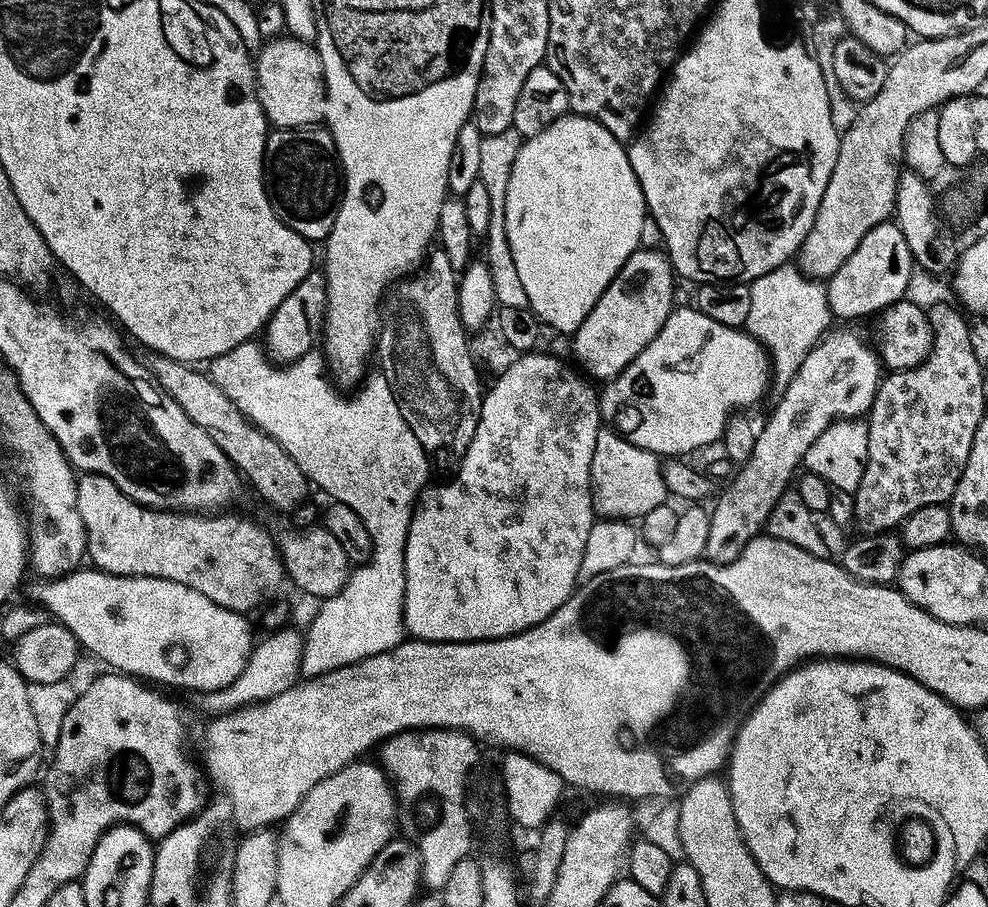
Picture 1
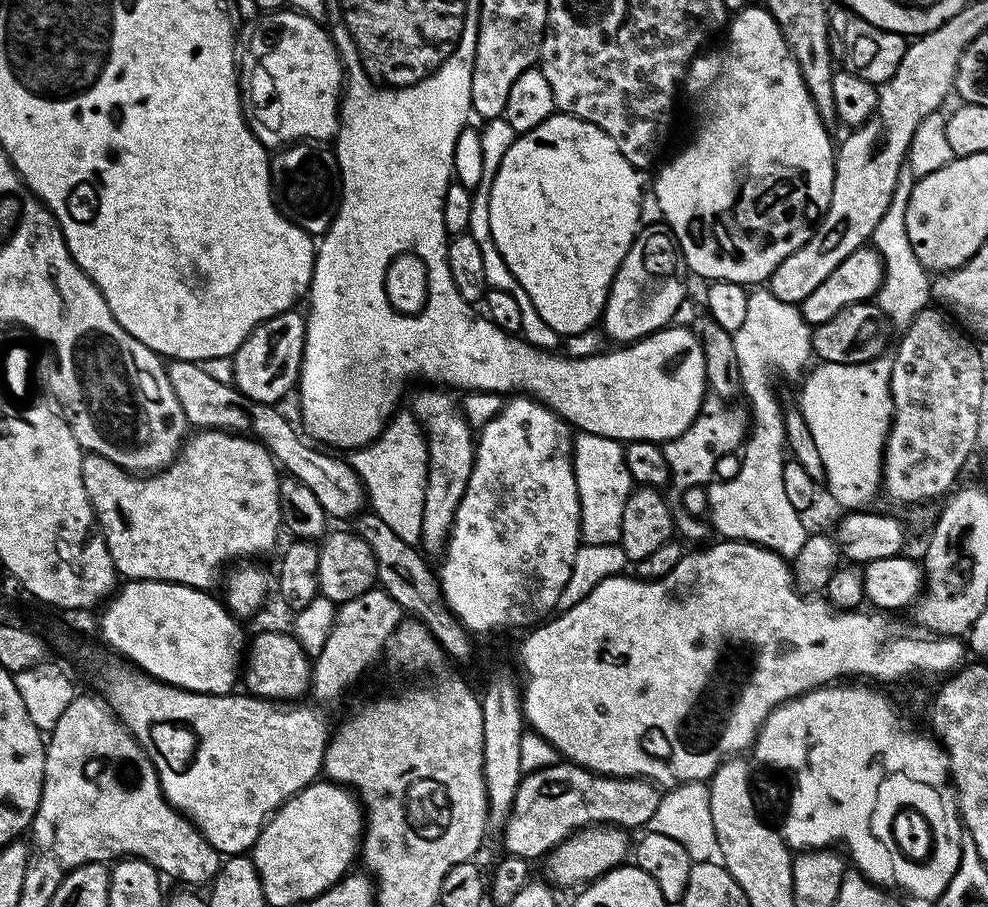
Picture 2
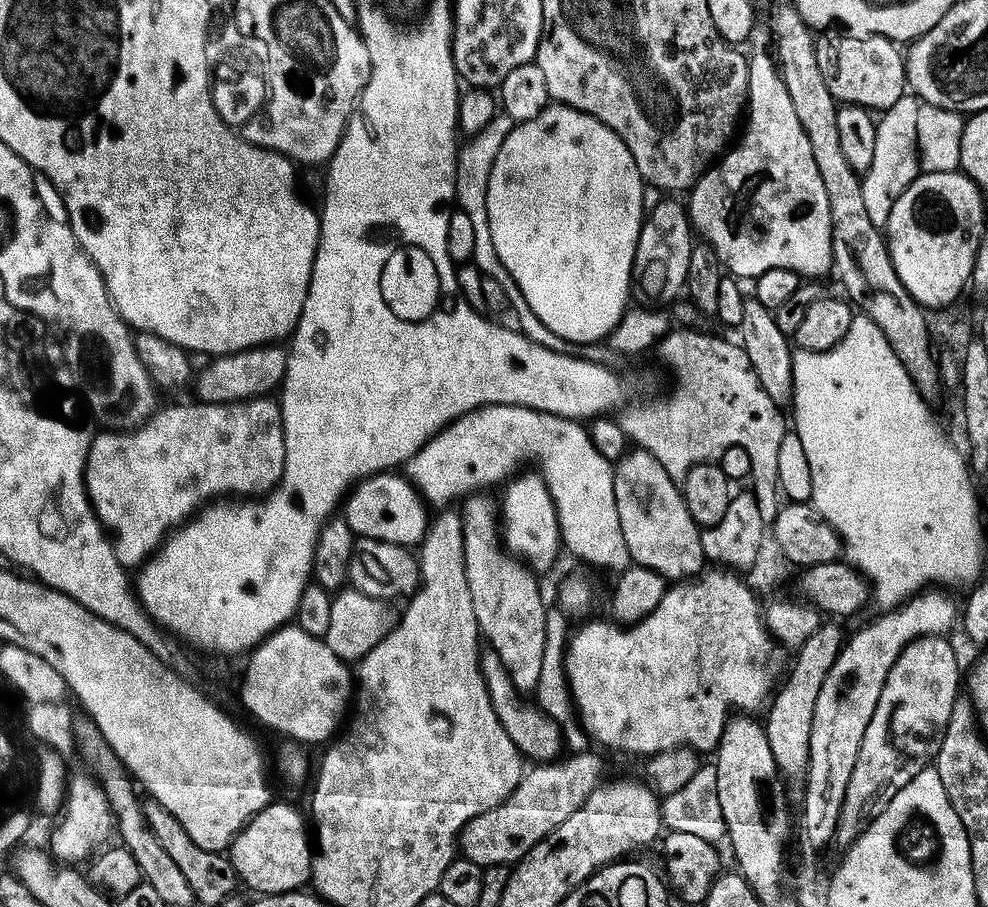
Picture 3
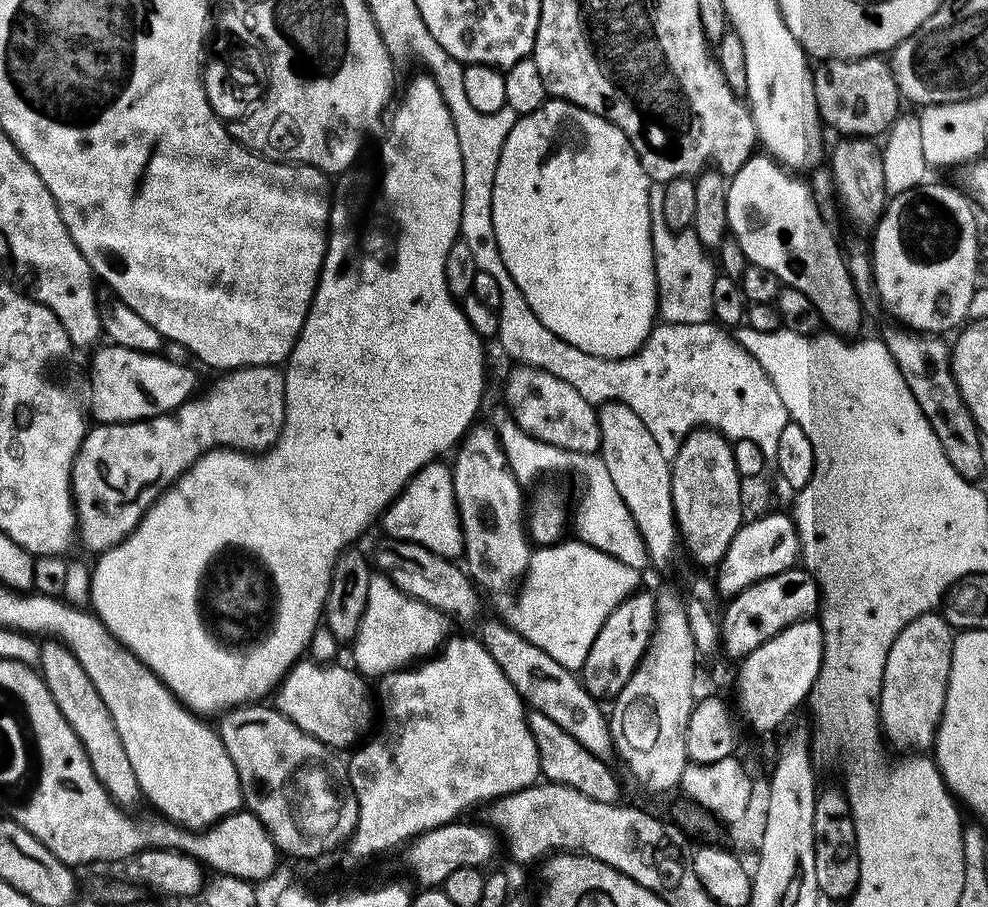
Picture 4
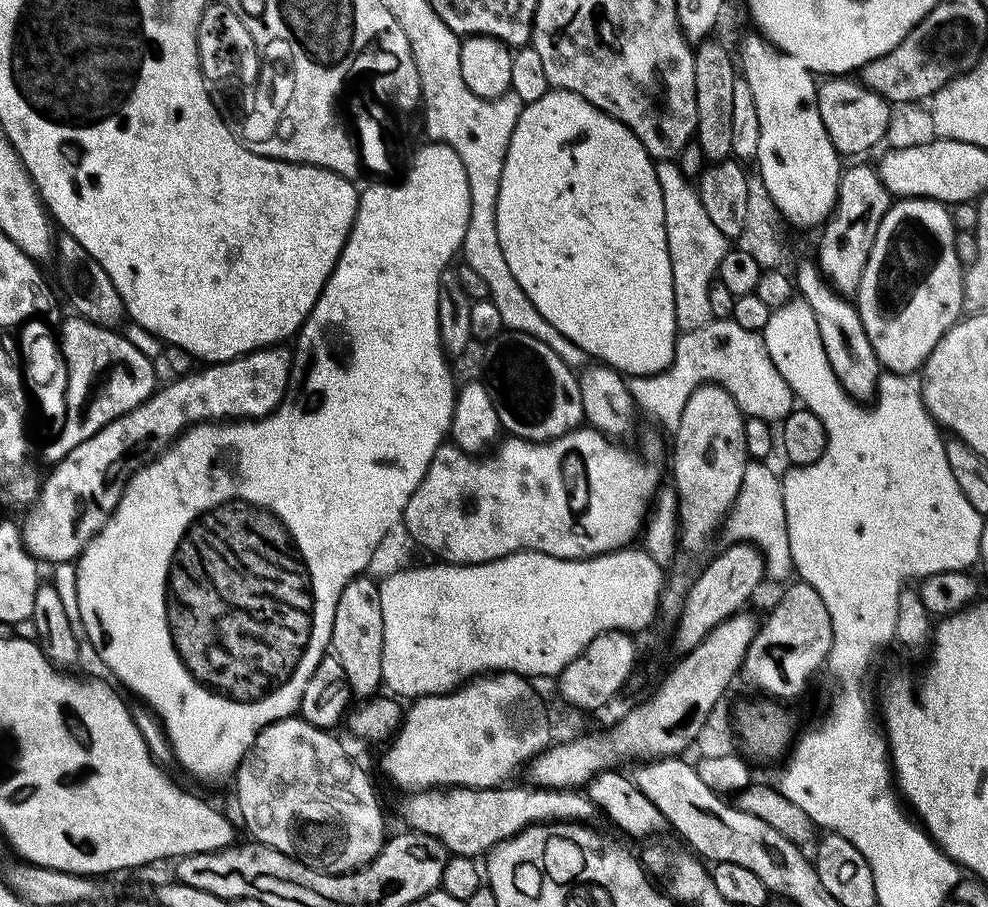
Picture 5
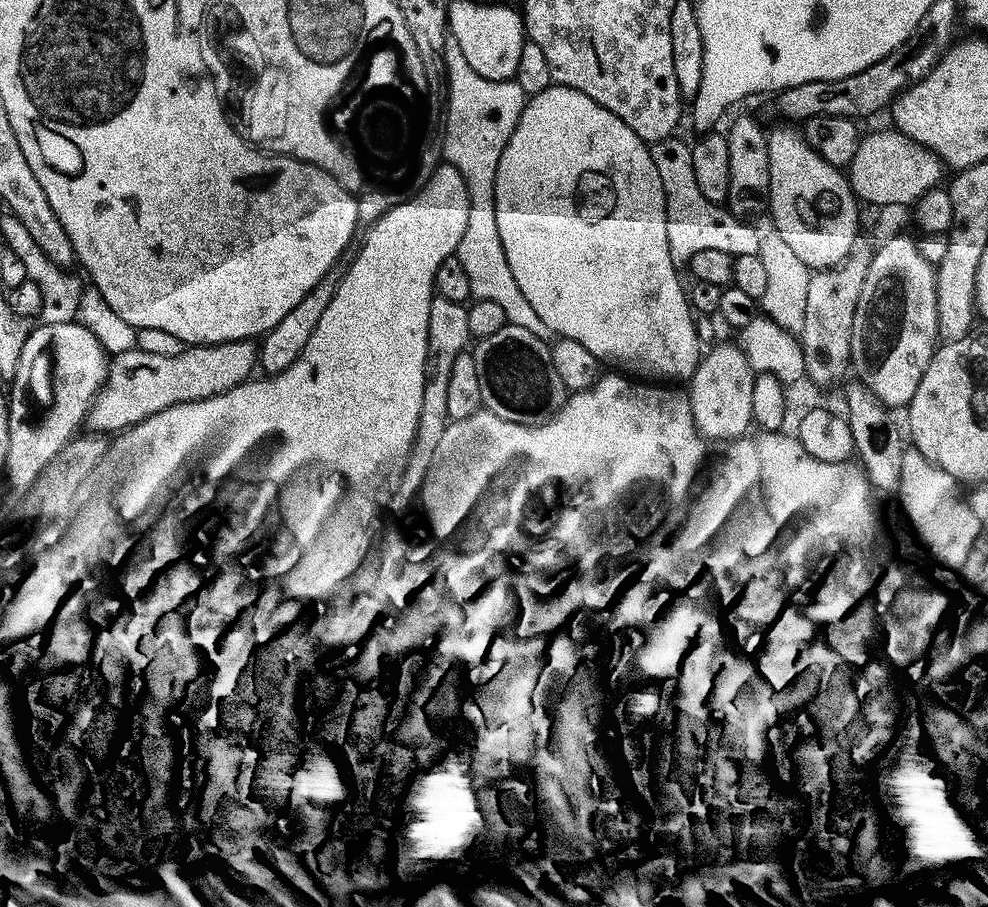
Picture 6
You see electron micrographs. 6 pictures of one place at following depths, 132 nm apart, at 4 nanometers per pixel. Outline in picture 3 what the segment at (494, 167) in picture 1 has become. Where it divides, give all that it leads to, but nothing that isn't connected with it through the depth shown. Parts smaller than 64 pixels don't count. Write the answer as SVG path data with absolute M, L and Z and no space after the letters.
M497 114L484 129L469 135L464 140L465 144L463 141L459 145L456 158L455 203L458 205L459 211L470 214L470 223L474 225L472 260L484 275L495 278L502 285L502 290L506 290L508 307L511 315L516 315L517 322L515 321L515 323L518 325L519 331L523 332L525 336L529 336L534 342L538 342L538 346L546 346L555 352L566 352L570 348L568 341L558 338L558 334L554 334L554 330L550 330L550 326L546 326L546 322L542 322L542 318L538 318L534 314L534 310L530 310L530 306L526 306L526 298L522 298L522 290L518 290L514 278L510 278L506 266L502 266L502 262L498 258L498 250L494 250L494 238L490 238L490 222L486 214L486 190L490 182L490 170L494 170L494 158L498 158L498 150L502 150L502 142L506 142L506 134L513 127L514 121L509 116Z

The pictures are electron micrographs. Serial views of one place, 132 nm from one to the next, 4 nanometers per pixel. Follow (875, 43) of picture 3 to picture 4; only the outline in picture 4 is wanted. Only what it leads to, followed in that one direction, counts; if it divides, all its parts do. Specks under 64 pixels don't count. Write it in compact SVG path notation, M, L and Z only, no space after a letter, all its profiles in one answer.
M879 55L817 63L812 81L820 119L829 129L832 127L834 131L840 132L836 134L880 138L901 115L902 97L896 79L892 77L892 65Z

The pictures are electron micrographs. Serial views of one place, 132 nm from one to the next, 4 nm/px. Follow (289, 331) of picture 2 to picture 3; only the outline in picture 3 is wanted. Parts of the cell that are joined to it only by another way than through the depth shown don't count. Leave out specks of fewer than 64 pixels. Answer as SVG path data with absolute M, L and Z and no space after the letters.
M260 345L246 351L232 352L228 356L217 356L194 380L196 392L205 404L233 404L256 396L269 395L282 383L288 365L287 351L279 345Z

